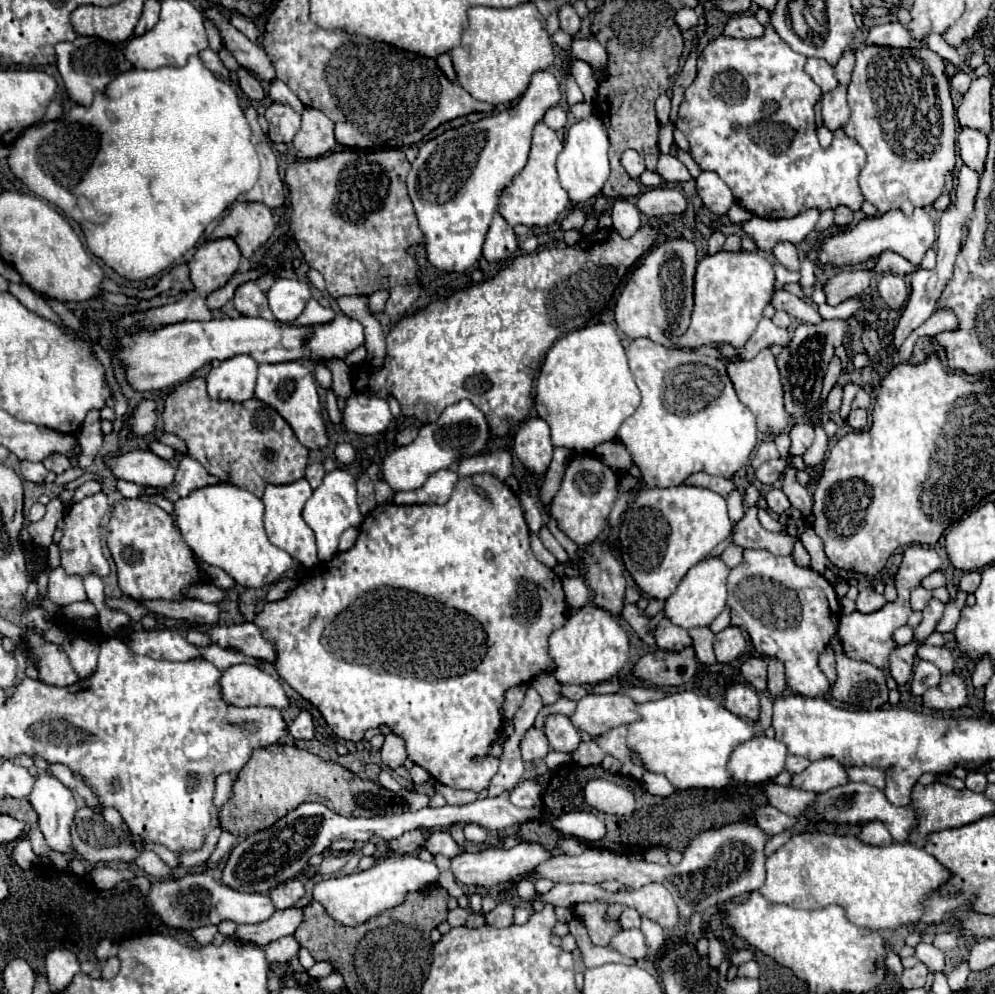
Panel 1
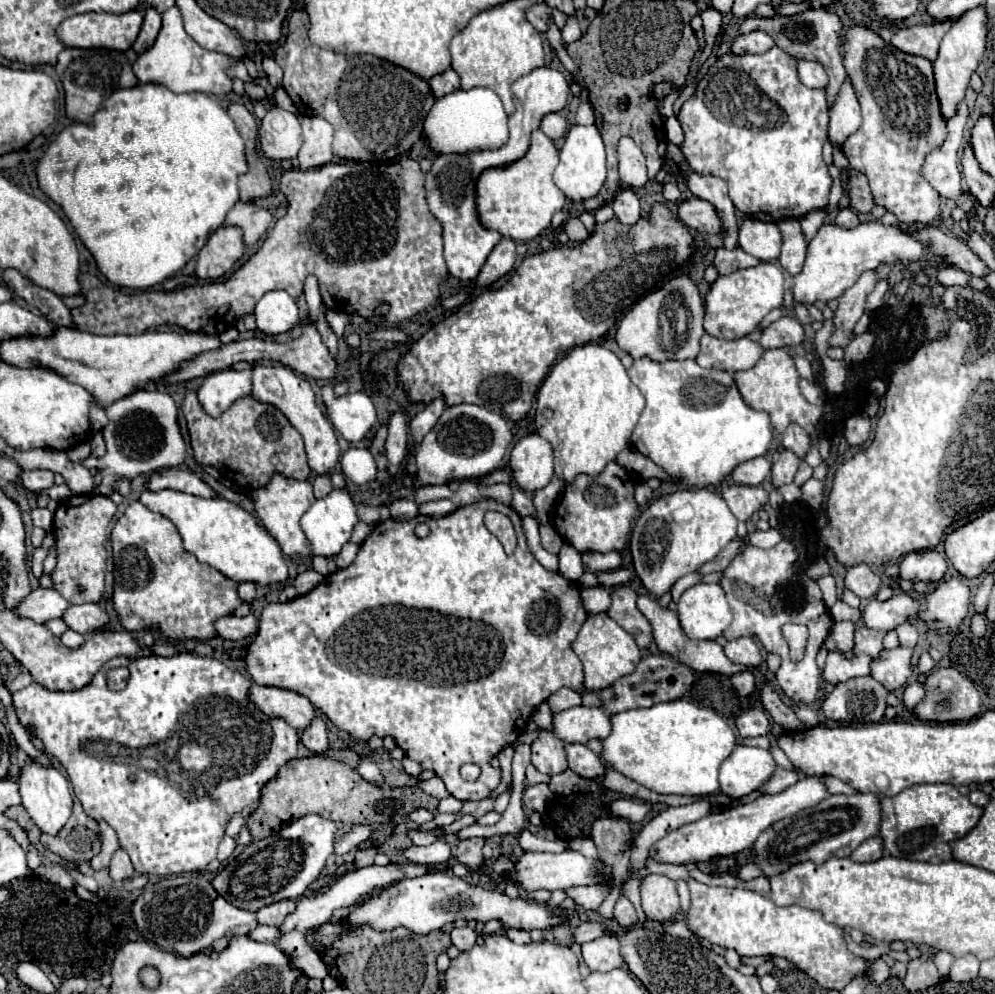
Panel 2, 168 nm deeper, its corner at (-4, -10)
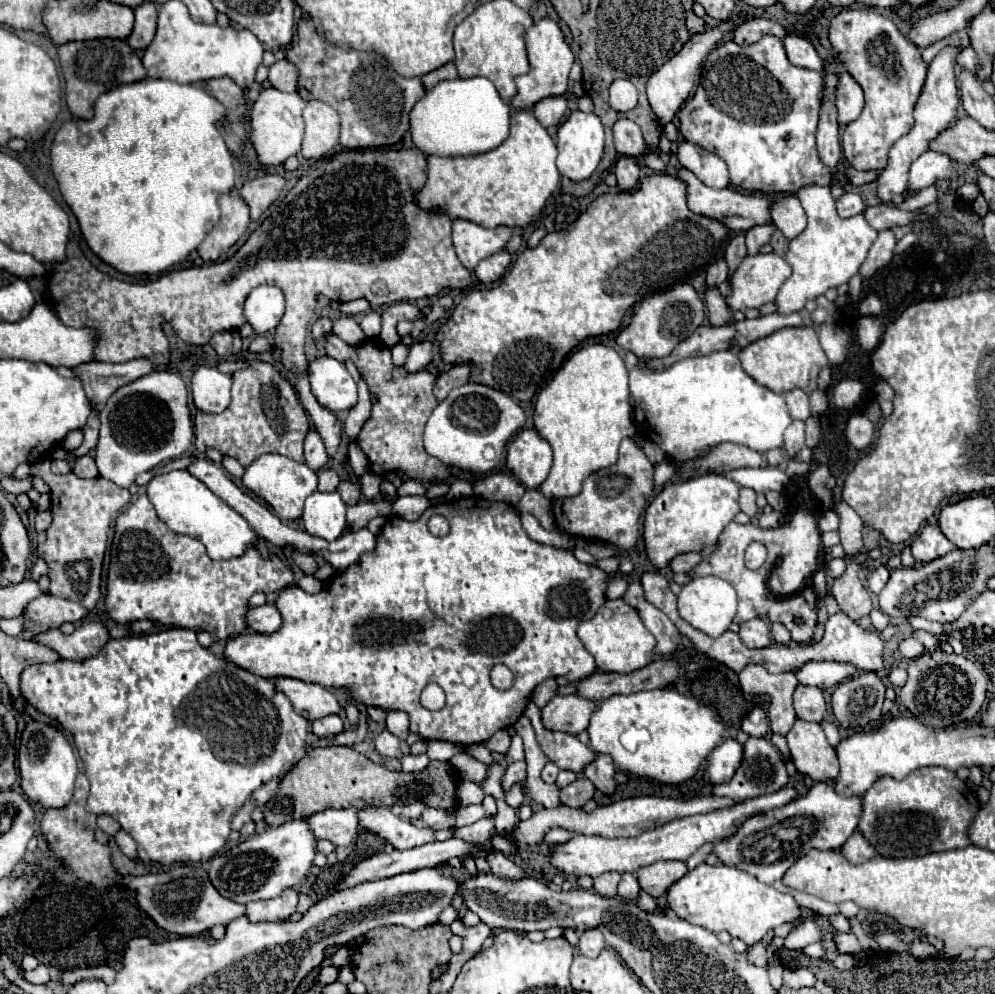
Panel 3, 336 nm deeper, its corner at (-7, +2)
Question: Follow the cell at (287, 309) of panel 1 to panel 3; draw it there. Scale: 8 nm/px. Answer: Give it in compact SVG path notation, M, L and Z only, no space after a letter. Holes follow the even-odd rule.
M257 286L245 300L243 316L257 334L273 330L285 312L285 298L277 286Z

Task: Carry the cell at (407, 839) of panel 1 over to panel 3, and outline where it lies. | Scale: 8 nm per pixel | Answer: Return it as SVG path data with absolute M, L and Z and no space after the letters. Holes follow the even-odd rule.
M427 808L417 820L415 826L421 828L433 828L433 830L449 830L455 826L455 812L439 810L439 808Z

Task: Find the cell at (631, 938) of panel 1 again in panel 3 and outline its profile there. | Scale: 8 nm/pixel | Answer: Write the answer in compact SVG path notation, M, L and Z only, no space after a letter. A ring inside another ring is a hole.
M591 928L579 934L579 944L577 944L579 954L587 958L595 958L603 948L605 948L605 938L599 932L599 928Z

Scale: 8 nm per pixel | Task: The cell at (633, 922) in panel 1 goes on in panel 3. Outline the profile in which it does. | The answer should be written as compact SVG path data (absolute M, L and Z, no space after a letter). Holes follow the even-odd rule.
M621 874L621 882L619 882L619 896L623 900L635 900L639 894L639 882L635 878L635 874Z

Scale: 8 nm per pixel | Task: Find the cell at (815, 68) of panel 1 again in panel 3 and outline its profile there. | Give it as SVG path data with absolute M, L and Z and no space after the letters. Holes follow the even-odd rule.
M787 34L783 38L783 46L787 52L787 58L791 64L801 66L801 68L809 68L809 70L821 70L823 62L815 50L815 46L797 34Z

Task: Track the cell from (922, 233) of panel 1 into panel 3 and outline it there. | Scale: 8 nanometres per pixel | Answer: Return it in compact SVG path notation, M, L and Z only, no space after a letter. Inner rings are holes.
M811 184L797 192L805 212L807 212L807 228L789 242L785 260L791 264L793 274L785 280L783 288L779 290L775 304L779 314L791 314L805 308L807 300L815 300L817 296L825 294L829 288L837 288L845 284L853 274L859 272L863 260L871 244L877 238L877 230L873 230L863 214L853 218L839 218L835 212L835 200L831 198L829 186Z

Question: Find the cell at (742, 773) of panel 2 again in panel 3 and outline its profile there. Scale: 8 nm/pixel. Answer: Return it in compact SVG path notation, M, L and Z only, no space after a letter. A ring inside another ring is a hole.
M727 738L707 758L707 766L705 766L705 772L703 772L703 780L709 782L709 784L729 782L731 776L733 776L733 772L737 770L739 762L741 762L741 758L743 758L743 746L737 740Z

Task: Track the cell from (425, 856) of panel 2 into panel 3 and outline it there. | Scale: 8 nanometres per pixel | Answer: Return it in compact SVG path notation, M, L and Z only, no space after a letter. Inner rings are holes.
M371 806L357 812L359 830L381 836L397 850L409 850L427 842L433 842L431 828L417 828L411 820L395 816L385 806Z

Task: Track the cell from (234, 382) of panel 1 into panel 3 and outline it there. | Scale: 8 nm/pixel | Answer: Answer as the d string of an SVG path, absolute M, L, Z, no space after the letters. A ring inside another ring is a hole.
M201 366L193 374L191 392L197 410L219 414L229 406L231 400L231 376L221 374L213 366Z

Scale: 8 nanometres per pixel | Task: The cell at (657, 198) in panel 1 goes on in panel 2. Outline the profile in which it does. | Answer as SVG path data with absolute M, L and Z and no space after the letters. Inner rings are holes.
M700 198L684 200L678 206L678 220L684 222L688 228L702 230L708 234L718 234L722 228L722 222L720 222L714 206Z

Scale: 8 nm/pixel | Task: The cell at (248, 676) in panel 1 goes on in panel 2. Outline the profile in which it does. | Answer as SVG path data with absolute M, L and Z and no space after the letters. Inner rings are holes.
M256 682L250 684L248 698L256 704L256 708L260 708L260 712L272 718L282 718L296 730L304 730L316 714L308 698L290 690L260 686Z

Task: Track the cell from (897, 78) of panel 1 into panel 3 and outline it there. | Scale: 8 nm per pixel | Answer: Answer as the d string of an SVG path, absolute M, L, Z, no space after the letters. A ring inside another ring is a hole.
M875 8L841 10L829 24L829 42L831 50L837 52L837 60L865 92L863 112L857 120L847 124L843 132L843 154L847 162L857 170L883 170L887 164L889 148L895 144L895 140L899 140L899 136L905 136L913 126L913 108L927 76L927 64L921 60L921 50L909 44L907 38L897 30L897 26L889 18L881 16Z

